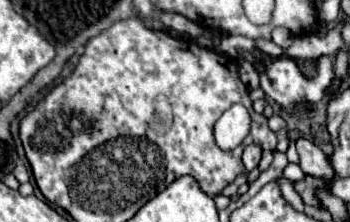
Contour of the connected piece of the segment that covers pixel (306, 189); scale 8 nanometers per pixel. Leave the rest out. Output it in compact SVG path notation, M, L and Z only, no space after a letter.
M307 175L303 181L295 183L295 189L301 193L303 201L309 203L309 205L319 205L319 199L315 197L317 187L325 187L323 181L319 181L319 179L315 179L315 177L309 177L309 175Z

